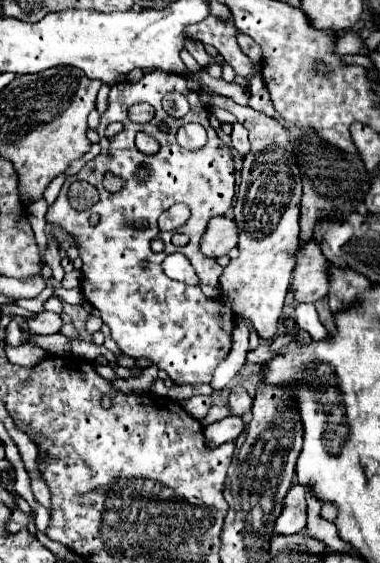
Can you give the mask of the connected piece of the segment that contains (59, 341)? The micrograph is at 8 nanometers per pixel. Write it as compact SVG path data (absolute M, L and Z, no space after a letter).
M61 332L51 334L51 336L35 336L33 334L31 338L47 354L59 354L59 356L63 356L63 354L69 354L71 352L71 340L65 334L61 334Z

